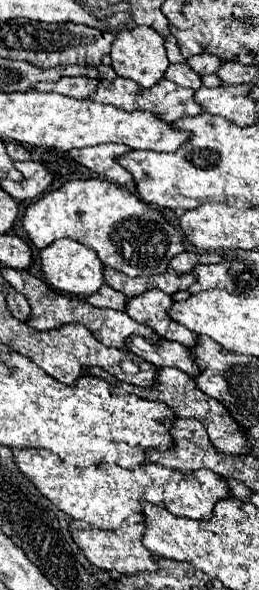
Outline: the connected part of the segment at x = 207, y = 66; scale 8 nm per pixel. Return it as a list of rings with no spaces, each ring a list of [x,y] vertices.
[[[201,54],[201,56],[191,56],[191,58],[187,58],[185,64],[187,64],[193,72],[197,72],[197,74],[203,76],[203,74],[213,74],[213,72],[219,68],[221,60],[219,60],[217,56],[211,56],[211,54]]]

